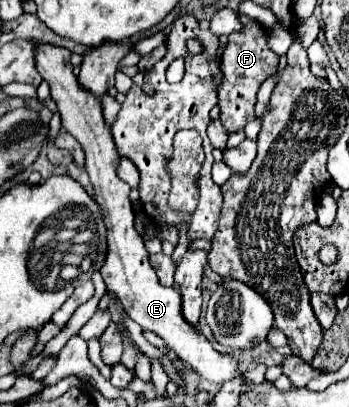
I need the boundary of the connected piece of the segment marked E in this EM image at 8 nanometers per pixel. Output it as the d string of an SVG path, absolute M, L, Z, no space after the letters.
M41 44L35 50L35 66L41 78L49 84L51 96L57 102L57 108L61 112L63 128L77 138L77 142L83 146L87 156L87 174L95 190L95 202L99 204L99 210L103 214L103 222L107 228L107 258L101 266L103 280L109 290L121 300L125 312L131 320L135 320L141 328L151 330L159 334L169 350L175 352L177 358L181 358L189 368L193 368L197 374L211 382L227 382L233 376L237 376L237 362L231 356L223 356L213 350L211 342L193 326L189 326L181 318L181 294L175 288L165 288L159 284L159 278L149 264L149 254L143 246L143 240L139 232L135 230L135 216L131 214L131 202L129 202L129 184L117 178L117 167L120 156L105 118L101 112L101 104L93 98L93 94L85 94L81 86L77 86L77 78L71 68L71 52L67 48L59 48L53 44Z

